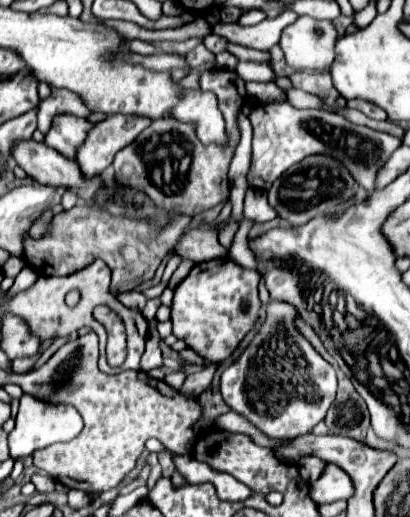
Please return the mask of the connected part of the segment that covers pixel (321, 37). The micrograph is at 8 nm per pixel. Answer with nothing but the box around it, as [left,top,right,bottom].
[281,16,337,68]

